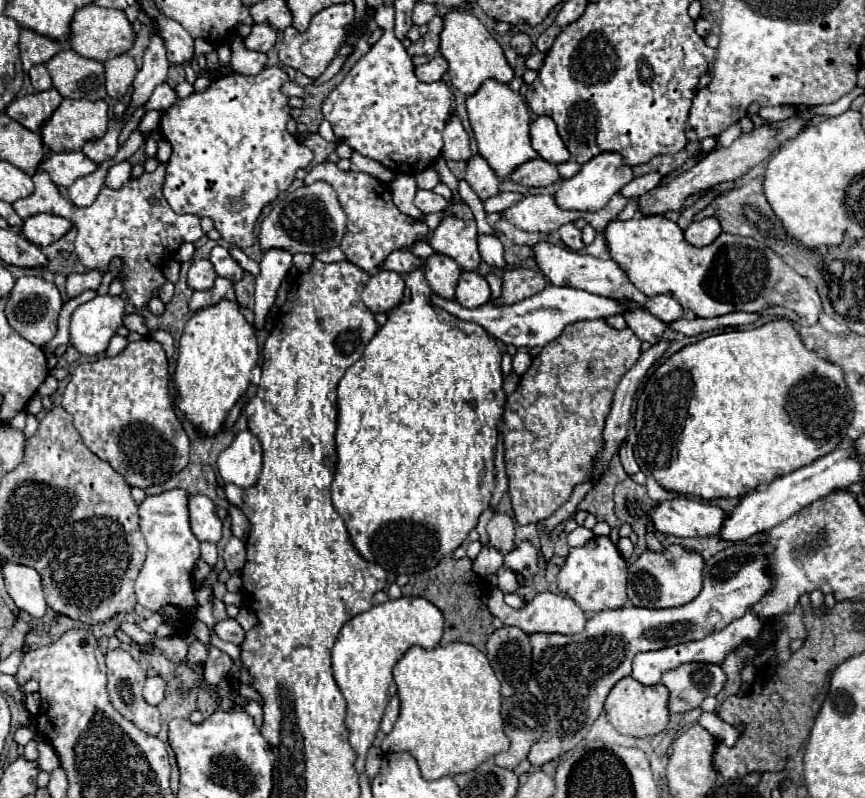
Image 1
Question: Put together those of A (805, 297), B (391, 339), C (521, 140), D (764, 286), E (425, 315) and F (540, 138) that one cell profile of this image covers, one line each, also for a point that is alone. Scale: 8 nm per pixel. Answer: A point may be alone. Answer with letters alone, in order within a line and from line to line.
A D
B E
C
F

